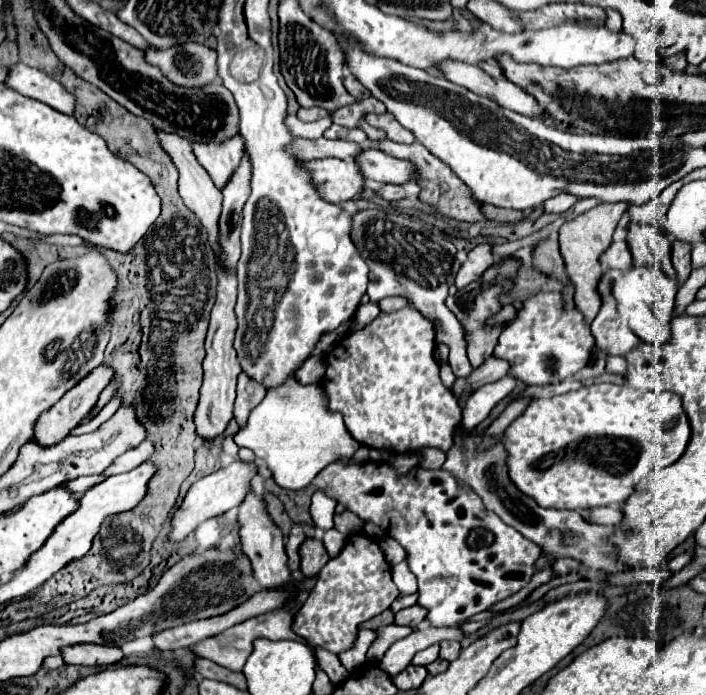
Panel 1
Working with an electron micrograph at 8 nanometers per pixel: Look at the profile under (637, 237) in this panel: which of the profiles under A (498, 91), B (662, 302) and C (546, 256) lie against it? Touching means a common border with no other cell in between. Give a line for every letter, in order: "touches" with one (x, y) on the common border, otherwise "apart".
A: apart
B: touches (659, 268)
C: apart

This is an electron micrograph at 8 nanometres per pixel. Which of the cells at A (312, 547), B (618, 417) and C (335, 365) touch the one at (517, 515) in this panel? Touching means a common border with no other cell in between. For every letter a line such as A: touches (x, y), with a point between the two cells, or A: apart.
A: apart
B: touches (525, 493)
C: touches (453, 440)

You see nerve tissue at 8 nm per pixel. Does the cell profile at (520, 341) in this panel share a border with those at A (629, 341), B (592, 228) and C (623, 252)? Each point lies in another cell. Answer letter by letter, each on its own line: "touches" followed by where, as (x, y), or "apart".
A: touches (592, 335)
B: touches (582, 315)
C: apart

